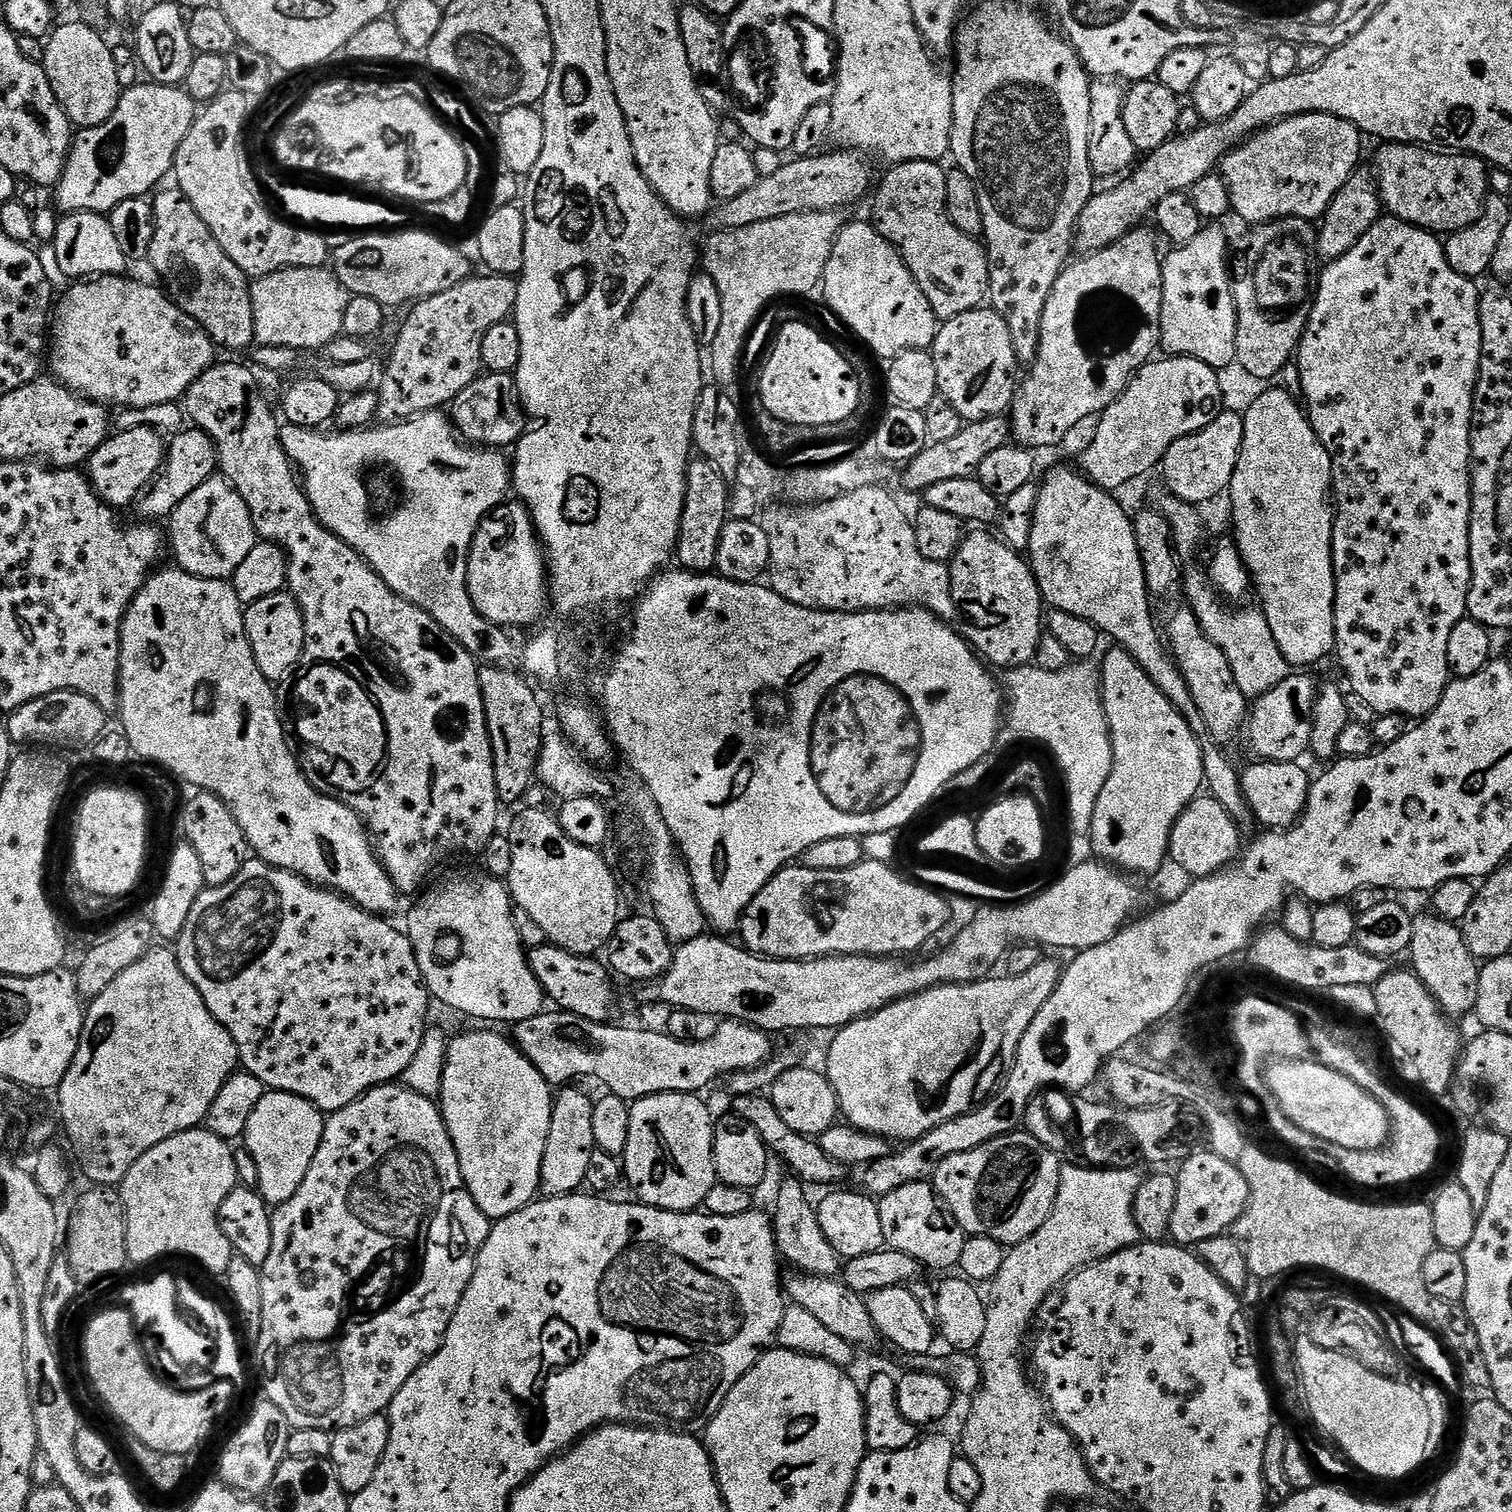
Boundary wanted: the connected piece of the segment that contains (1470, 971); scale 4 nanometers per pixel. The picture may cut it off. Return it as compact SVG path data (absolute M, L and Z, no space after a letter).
M1435 914L1417 915L1412 922L1412 941L1408 947L1412 956L1411 971L1428 987L1436 1004L1449 1018L1464 1016L1473 1011L1478 998L1481 965L1464 941L1463 931L1453 921Z

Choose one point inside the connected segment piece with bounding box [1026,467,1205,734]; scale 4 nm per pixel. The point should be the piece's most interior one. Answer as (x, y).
(1082, 546)

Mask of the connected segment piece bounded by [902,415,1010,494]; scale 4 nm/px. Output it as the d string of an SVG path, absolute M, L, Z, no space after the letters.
M1007 415L991 416L985 420L974 420L965 423L964 429L954 438L937 440L929 443L913 460L909 460L902 468L902 480L910 491L922 494L925 489L937 482L944 482L949 478L966 478L975 476L978 466L993 450L998 450L1010 440L1010 420Z

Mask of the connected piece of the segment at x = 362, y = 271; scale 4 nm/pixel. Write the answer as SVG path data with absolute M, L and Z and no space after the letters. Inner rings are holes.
M420 232L358 234L333 249L332 271L351 295L374 299L385 308L409 305L444 293L473 275L474 268L459 250L438 237Z

